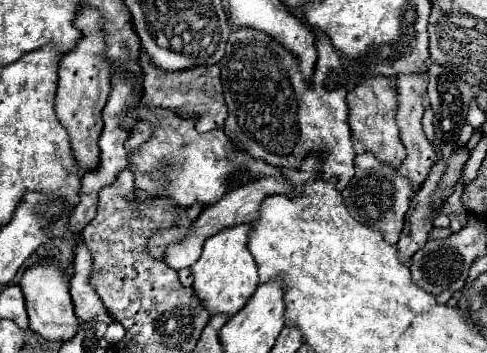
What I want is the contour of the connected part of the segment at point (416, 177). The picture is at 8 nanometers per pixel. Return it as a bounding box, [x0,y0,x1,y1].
[396,75,436,191]

